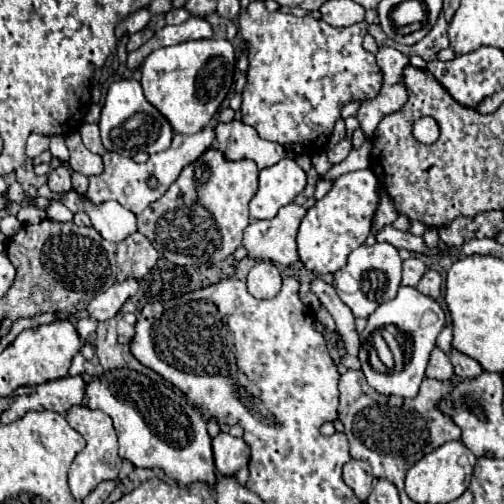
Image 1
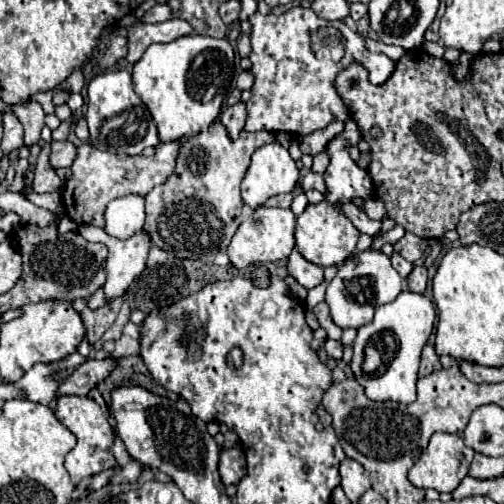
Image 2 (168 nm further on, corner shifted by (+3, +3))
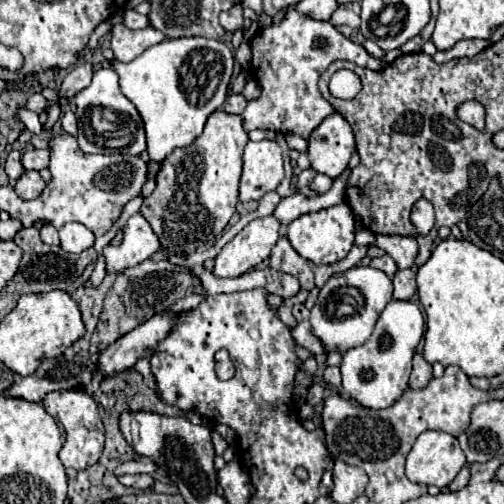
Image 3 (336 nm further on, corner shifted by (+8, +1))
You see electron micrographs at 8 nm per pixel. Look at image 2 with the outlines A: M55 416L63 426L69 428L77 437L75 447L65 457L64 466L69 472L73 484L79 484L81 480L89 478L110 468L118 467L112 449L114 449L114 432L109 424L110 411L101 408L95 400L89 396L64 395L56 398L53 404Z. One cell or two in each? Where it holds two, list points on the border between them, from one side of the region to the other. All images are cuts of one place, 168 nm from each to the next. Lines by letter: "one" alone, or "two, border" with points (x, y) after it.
A: one

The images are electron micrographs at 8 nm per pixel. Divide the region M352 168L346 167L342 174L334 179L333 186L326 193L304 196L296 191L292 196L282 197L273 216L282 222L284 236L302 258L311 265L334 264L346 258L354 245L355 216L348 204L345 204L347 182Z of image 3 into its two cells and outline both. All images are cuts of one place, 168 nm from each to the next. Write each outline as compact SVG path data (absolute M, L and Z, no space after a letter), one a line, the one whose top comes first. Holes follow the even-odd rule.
M346 167L342 174L334 179L333 186L326 193L304 196L304 194L296 191L296 194L292 196L282 197L280 204L276 206L276 210L273 212L273 216L276 216L285 228L299 216L345 203L347 182L351 170L353 169Z
M348 204L334 205L328 209L299 216L285 227L284 236L302 258L311 265L334 264L346 258L354 245L355 216Z

